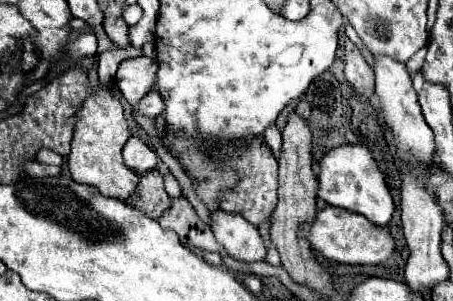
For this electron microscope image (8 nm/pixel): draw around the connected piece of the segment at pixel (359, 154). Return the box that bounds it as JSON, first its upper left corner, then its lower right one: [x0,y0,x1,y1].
[318,145,394,225]

